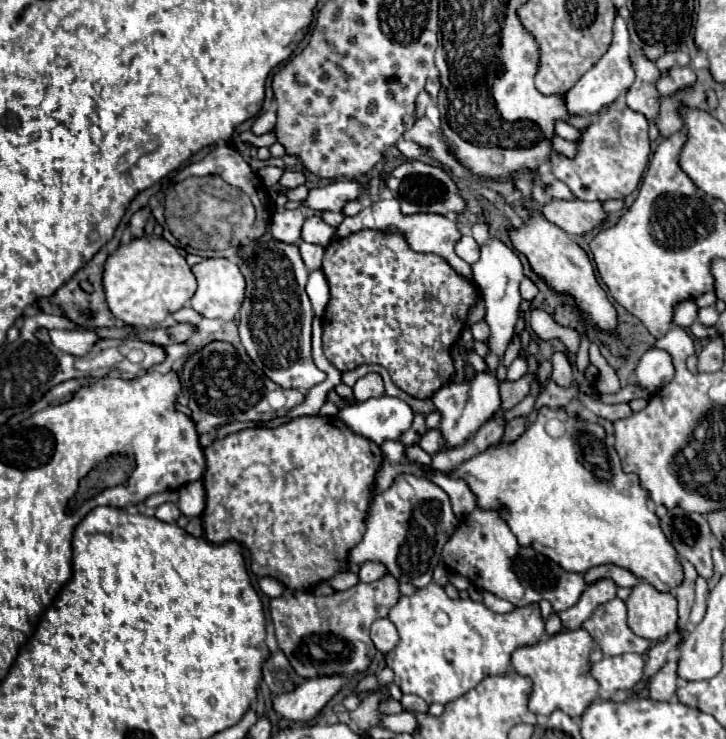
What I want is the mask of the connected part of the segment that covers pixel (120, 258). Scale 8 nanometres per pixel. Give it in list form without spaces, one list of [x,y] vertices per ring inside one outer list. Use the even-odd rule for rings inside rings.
[[[140,237],[128,243],[122,243],[116,249],[116,253],[108,257],[104,267],[104,291],[106,291],[108,307],[116,319],[124,321],[130,327],[154,327],[162,323],[170,313],[176,313],[178,309],[182,309],[192,299],[192,293],[196,291],[196,277],[192,275],[186,259],[166,239]]]

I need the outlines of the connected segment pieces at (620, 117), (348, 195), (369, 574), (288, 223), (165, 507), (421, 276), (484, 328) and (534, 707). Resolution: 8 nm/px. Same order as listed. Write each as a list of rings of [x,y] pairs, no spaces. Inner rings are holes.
[[[604,109],[600,119],[596,119],[584,133],[578,143],[576,159],[568,159],[564,155],[556,155],[550,161],[550,173],[564,181],[576,199],[582,201],[608,201],[608,199],[624,199],[628,197],[640,183],[642,173],[648,165],[650,155],[650,139],[648,139],[648,121],[644,115],[632,109]]]
[[[334,181],[324,189],[312,189],[302,205],[314,211],[342,211],[348,201],[354,201],[362,191],[356,181]]]
[[[368,561],[368,563],[364,563],[364,565],[360,567],[358,577],[360,577],[360,581],[370,583],[370,581],[378,581],[378,579],[384,577],[386,573],[388,573],[388,569],[386,569],[382,563],[372,563],[372,561]]]
[[[280,209],[272,215],[272,221],[270,221],[272,237],[276,241],[284,241],[284,243],[298,243],[304,221],[306,221],[306,217],[300,209],[292,209],[292,211]]]
[[[162,503],[156,509],[156,517],[160,521],[166,521],[166,523],[176,523],[176,519],[180,517],[180,509],[178,509],[176,503]]]
[[[362,229],[332,241],[324,253],[324,275],[330,287],[330,301],[322,315],[322,345],[324,355],[338,371],[356,369],[362,363],[378,363],[388,369],[396,387],[418,399],[432,397],[436,389],[452,381],[454,361],[450,349],[466,329],[468,313],[480,297],[472,281],[458,275],[440,255],[414,253],[402,233],[374,229]]]
[[[484,319],[478,321],[478,323],[474,323],[474,325],[470,327],[470,331],[472,331],[474,339],[476,339],[476,341],[482,341],[482,343],[486,343],[488,337],[490,337],[490,329],[488,329],[488,325],[486,325]]]
[[[560,631],[544,641],[538,641],[534,647],[520,647],[512,653],[512,667],[522,677],[532,679],[530,711],[536,715],[550,715],[560,709],[568,717],[580,717],[586,707],[598,699],[598,681],[592,677],[592,663],[602,659],[598,643],[590,637],[588,631]]]

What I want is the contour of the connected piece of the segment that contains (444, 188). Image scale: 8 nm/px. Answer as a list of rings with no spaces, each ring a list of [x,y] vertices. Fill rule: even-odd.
[[[406,161],[392,171],[392,177],[400,181],[400,187],[394,191],[394,195],[400,201],[404,215],[414,215],[414,213],[448,215],[448,213],[460,213],[464,209],[464,201],[458,195],[456,183],[442,167],[426,165],[422,161]]]

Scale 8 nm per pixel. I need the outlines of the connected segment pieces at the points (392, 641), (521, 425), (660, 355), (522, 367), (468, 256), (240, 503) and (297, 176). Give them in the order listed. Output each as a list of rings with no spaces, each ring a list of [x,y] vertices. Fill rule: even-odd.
[[[378,619],[378,621],[374,621],[370,637],[372,637],[374,647],[380,653],[392,651],[398,645],[398,641],[400,641],[398,631],[396,631],[396,627],[394,627],[394,623],[390,619]]]
[[[522,417],[508,421],[508,423],[506,423],[506,429],[504,429],[504,435],[502,435],[502,443],[512,443],[512,441],[516,441],[524,431],[526,431],[526,423],[524,423]]]
[[[652,348],[644,353],[636,367],[638,385],[648,389],[650,393],[662,389],[668,381],[672,381],[672,377],[674,377],[672,357],[658,348]]]
[[[516,359],[510,367],[508,367],[508,375],[506,375],[506,381],[518,381],[522,375],[526,373],[526,361],[524,359]]]
[[[462,237],[456,245],[456,255],[472,265],[480,259],[480,245],[474,241],[474,237]]]
[[[298,417],[274,429],[244,429],[214,441],[206,455],[206,509],[202,513],[204,535],[212,543],[236,541],[250,551],[252,573],[272,577],[288,589],[310,591],[322,581],[348,569],[348,551],[366,533],[368,507],[374,479],[384,463],[382,449],[348,429],[338,417]]]
[[[284,173],[280,177],[280,185],[286,189],[296,189],[296,187],[304,185],[304,173]]]

